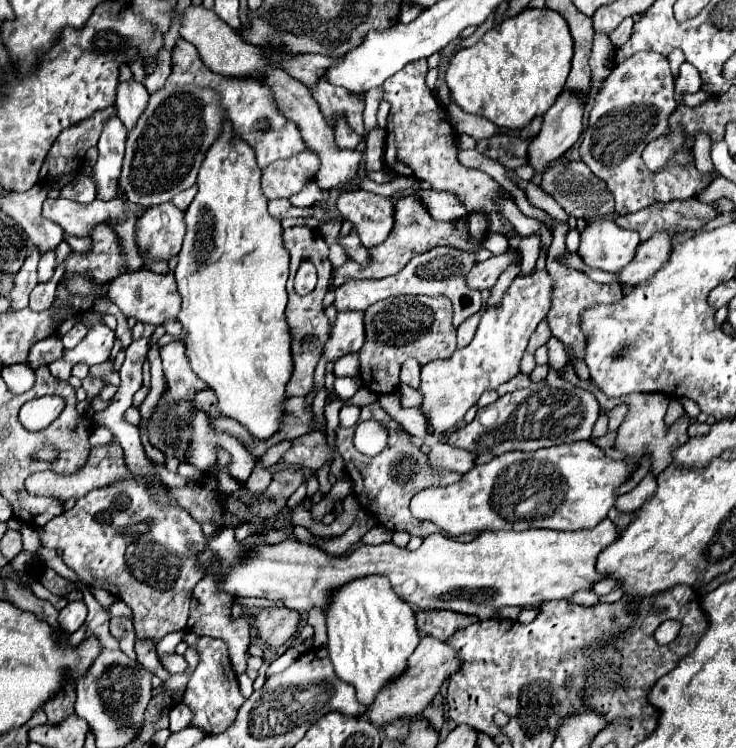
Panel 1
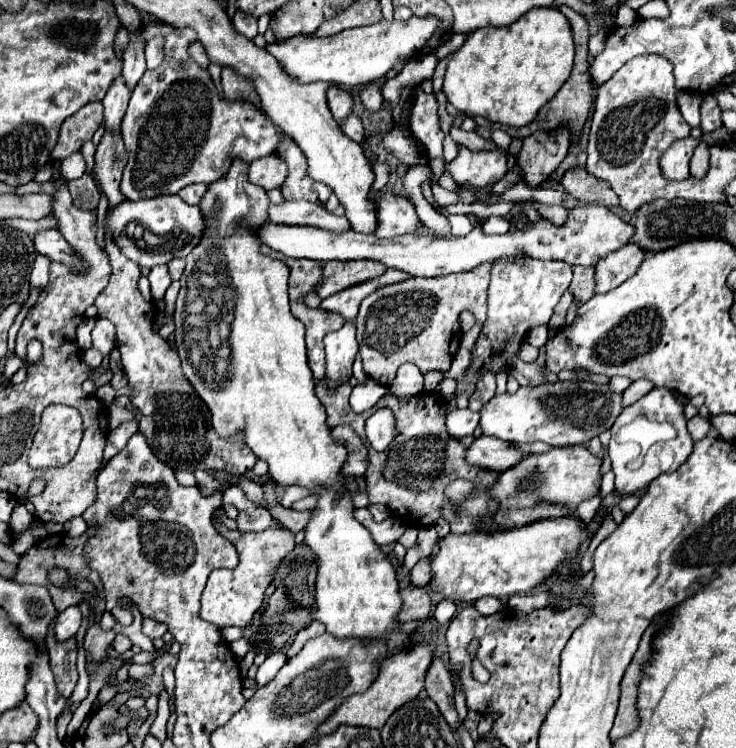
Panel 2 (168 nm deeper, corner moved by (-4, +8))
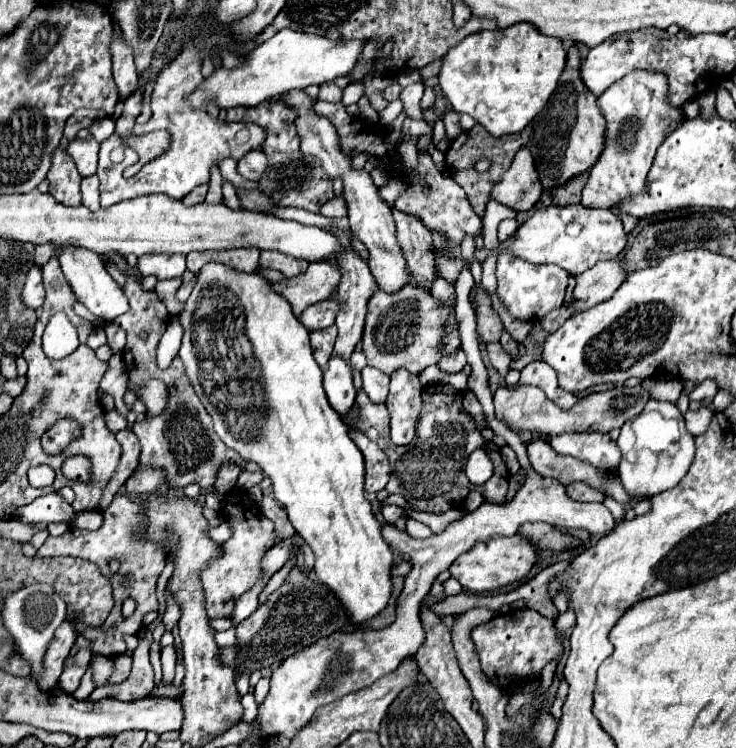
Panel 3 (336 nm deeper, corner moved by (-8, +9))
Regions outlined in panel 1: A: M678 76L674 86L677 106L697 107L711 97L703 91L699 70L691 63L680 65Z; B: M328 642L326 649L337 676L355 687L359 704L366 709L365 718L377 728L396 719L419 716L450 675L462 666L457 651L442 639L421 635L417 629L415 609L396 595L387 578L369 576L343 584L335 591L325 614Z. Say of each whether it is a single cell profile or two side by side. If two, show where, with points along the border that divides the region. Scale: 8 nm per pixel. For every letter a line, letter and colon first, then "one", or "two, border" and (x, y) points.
A: two, border (701, 89), (697, 93), (685, 92), (680, 98), (682, 104)
B: two, border (421, 635), (406, 661), (405, 670), (376, 695), (366, 710)

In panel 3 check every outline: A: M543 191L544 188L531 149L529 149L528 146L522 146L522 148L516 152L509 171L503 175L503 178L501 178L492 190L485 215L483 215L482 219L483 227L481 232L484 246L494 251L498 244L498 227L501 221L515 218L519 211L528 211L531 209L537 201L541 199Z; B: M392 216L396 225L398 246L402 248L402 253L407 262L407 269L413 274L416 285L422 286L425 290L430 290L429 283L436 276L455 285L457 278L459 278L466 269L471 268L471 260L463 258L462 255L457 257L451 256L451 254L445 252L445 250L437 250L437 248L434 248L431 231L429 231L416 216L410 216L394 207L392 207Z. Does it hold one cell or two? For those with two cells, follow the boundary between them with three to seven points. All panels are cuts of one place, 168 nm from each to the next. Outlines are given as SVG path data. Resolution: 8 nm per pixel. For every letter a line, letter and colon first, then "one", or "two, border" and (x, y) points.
A: two, border (490, 199), (496, 199), (517, 211)
B: two, border (432, 246), (429, 249), (429, 254), (436, 275)

